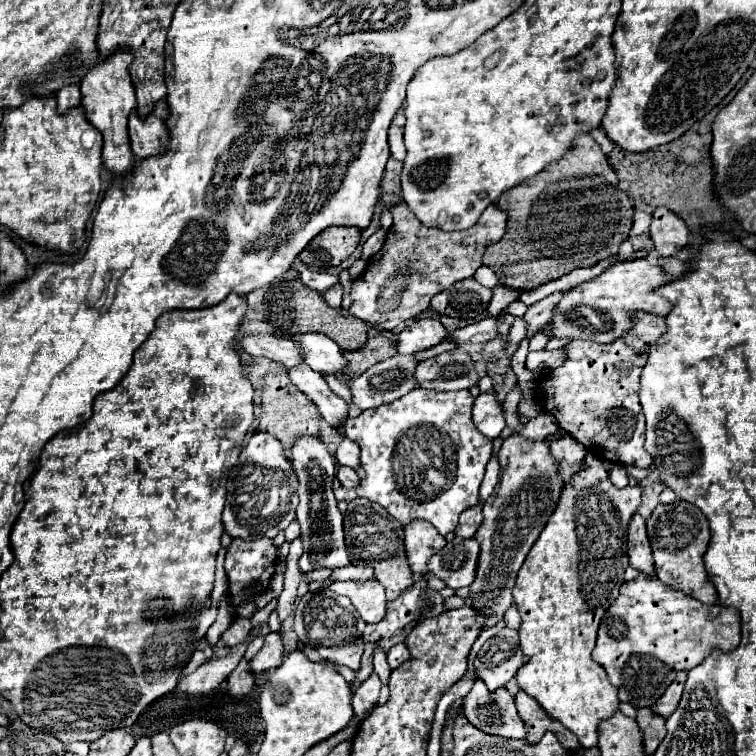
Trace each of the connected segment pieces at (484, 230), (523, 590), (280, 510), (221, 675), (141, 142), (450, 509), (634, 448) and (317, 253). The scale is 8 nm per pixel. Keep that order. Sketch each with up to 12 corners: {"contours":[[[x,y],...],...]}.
{"contours":[[[400,161],[384,195],[394,223],[352,283],[350,315],[392,331],[468,279],[506,213],[464,231],[424,225],[402,201]],[[564,483],[514,585],[518,685],[586,748],[640,487]],[[254,433],[228,473],[232,537],[276,537],[296,517],[282,443]],[[248,641],[228,657],[200,665],[178,681],[176,691],[200,695],[212,691],[236,669]],[[156,115],[128,117],[130,147],[138,159],[164,153],[168,133]],[[468,389],[348,419],[356,495],[440,535],[478,503],[492,439]],[[664,317],[570,341],[538,403],[604,461],[650,467],[638,401]],[[324,229],[298,259],[314,269],[352,255],[360,229]]]}

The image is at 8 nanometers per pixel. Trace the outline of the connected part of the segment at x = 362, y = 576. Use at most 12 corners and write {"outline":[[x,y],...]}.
{"outline":[[352,564],[334,569],[332,581],[367,581],[375,579],[372,567]]}

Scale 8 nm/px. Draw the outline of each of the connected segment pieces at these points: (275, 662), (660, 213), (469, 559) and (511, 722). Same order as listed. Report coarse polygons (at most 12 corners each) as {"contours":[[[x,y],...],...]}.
{"contours":[[[268,633],[264,647],[250,661],[252,673],[276,669],[284,659],[278,633]],[[656,207],[650,237],[660,257],[688,245],[688,227],[666,207]],[[454,537],[428,561],[450,589],[468,587],[478,545]],[[476,679],[462,701],[484,733],[526,739],[528,727],[504,687]]]}

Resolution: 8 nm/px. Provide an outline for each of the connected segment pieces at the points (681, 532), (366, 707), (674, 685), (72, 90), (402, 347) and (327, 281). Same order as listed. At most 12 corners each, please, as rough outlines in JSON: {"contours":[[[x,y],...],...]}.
{"contours":[[[692,503],[658,505],[646,521],[656,577],[706,605],[710,541]],[[372,673],[352,697],[358,717],[378,703],[380,677]],[[680,671],[666,693],[654,703],[656,715],[666,719],[682,697],[686,671]],[[66,85],[56,93],[60,111],[82,103],[80,87]],[[420,319],[398,333],[396,349],[410,355],[440,343],[440,321]],[[300,267],[300,281],[326,293],[334,287],[334,275]]]}

